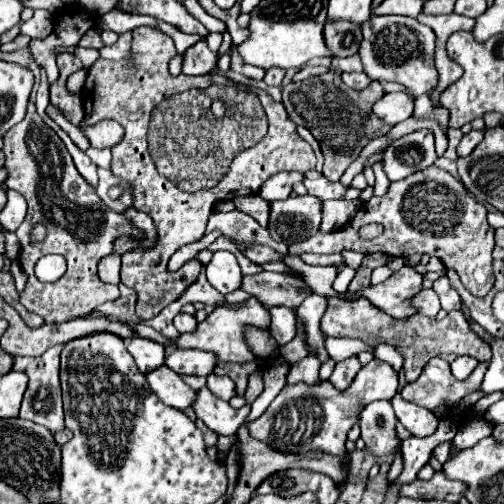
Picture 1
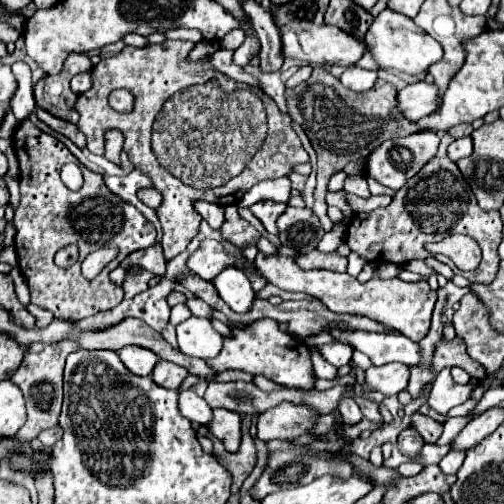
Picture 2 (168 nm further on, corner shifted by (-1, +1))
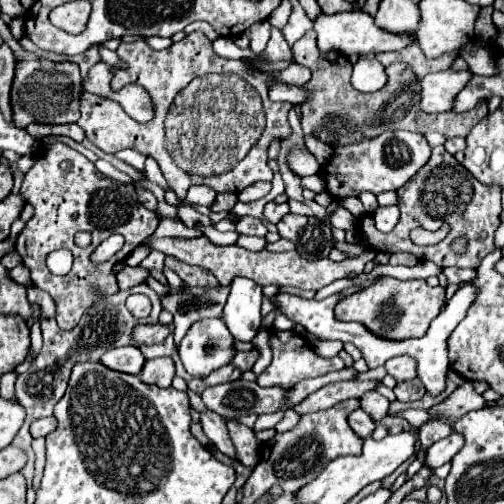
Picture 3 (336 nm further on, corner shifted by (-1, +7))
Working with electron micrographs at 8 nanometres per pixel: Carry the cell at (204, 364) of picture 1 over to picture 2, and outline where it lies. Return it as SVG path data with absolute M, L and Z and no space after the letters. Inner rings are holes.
M159 360L153 368L153 382L163 386L163 388L169 388L169 390L177 390L179 384L185 380L187 376L187 370L177 366L177 364L171 364L171 362L165 362L165 360Z

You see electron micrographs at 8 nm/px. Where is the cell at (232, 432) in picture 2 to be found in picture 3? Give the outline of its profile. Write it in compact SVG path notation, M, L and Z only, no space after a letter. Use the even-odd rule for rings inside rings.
M229 420L227 430L233 440L239 462L253 468L259 462L259 440L255 438L255 432L237 420Z

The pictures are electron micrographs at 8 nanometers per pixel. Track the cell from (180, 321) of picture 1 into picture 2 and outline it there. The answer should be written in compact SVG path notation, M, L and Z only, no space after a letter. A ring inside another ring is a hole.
M191 316L177 326L177 344L185 356L209 360L223 348L223 336L215 332L209 318Z

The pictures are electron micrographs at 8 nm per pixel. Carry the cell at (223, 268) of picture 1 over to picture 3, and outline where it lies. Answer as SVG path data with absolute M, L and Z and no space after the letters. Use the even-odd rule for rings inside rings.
M233 278L223 320L235 340L249 342L261 324L261 286L249 278Z

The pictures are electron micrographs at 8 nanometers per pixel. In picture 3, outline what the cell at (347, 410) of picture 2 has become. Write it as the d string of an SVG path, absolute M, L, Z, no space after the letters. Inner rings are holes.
M357 408L357 410L353 410L353 412L349 414L349 426L353 428L353 432L355 432L357 436L367 438L367 436L371 436L371 432L373 432L373 428L375 428L375 422L371 420L371 416L369 416L367 412L363 412L361 408Z

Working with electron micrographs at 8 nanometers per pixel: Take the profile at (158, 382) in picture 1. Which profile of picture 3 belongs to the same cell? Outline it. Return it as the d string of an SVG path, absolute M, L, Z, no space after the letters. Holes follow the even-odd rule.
M207 408L201 412L201 426L205 436L227 456L235 458L235 450L233 444L229 440L229 432L225 426L225 420L221 420L221 416L217 416L217 412L209 412Z

